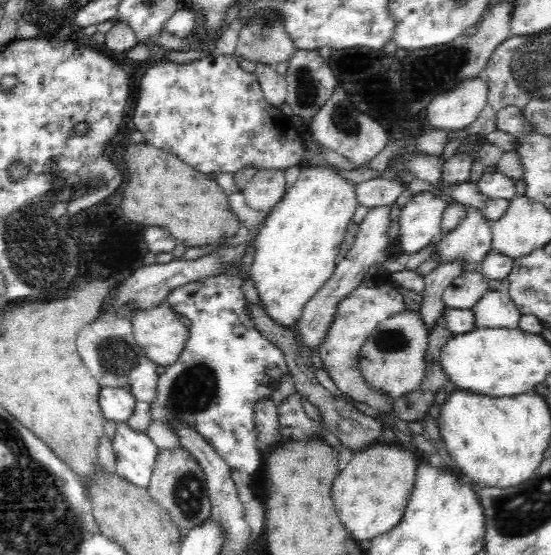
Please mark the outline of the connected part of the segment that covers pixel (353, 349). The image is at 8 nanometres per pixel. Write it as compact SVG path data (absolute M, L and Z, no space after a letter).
M367 280L361 281L357 289L351 291L343 301L337 303L338 309L335 313L333 323L331 323L331 327L329 327L329 333L327 333L327 335L325 335L325 339L321 341L318 352L323 363L322 369L327 371L329 377L331 377L335 385L339 388L339 391L343 393L343 397L351 397L353 400L366 403L379 411L389 412L392 411L392 402L388 401L388 399L383 396L384 393L379 393L378 391L371 389L369 384L366 383L365 379L363 379L360 369L358 368L358 355L361 346L371 335L371 332L382 321L393 318L395 315L406 311L407 305L405 305L403 294L401 294L399 290L393 288L390 283L387 285L373 285L373 287L371 287L371 291L369 291L365 285L362 285L363 282L367 282Z

